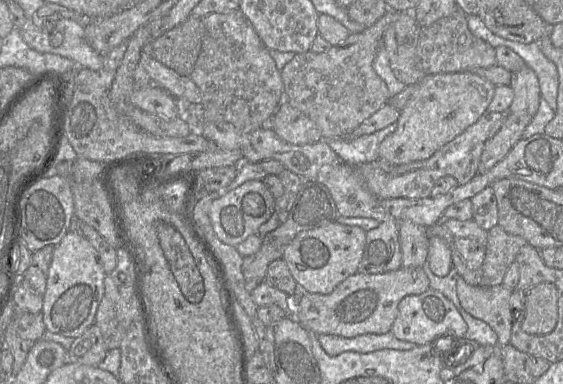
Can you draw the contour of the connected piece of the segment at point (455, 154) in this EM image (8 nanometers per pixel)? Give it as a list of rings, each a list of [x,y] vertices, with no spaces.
[[[486,111],[464,132],[446,143],[428,159],[396,165],[384,160],[376,160],[355,166],[368,189],[380,200],[392,198],[420,199],[431,197],[436,182],[445,176],[454,177],[459,185],[468,183],[478,174],[479,162],[485,143],[502,127],[505,113]]]

